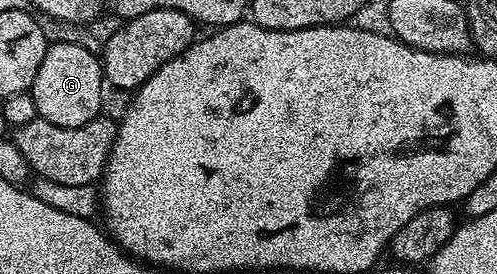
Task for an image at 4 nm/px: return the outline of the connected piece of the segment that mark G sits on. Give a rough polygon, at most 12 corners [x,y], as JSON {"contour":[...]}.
{"contour":[[79,42],[48,45],[29,93],[39,117],[100,117],[103,64]]}

